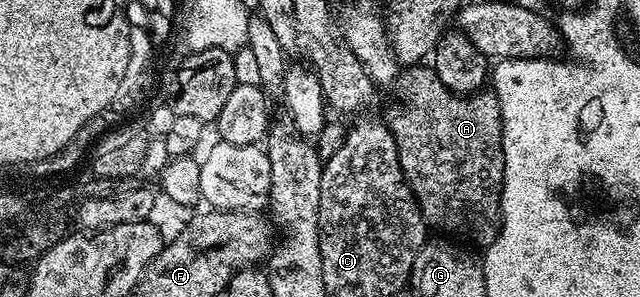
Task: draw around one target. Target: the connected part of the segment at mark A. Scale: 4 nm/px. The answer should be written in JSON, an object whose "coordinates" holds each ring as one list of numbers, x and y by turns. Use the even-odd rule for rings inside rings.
{"coordinates":[[420,63,404,68,395,83,397,93,401,101,401,107,398,111,393,107,389,113,385,115,386,123,394,136,396,147,398,147,398,155,400,157,400,167,409,187,418,201,420,211,432,228,439,228,451,235,456,240,468,243,475,243,479,247,486,247,493,243,495,237,501,231,501,195,503,181,503,153,502,153,502,111,499,105,498,97,489,89,483,89,479,92,474,92,469,96,459,96,450,92,443,81,440,81,436,71,426,64]]}

